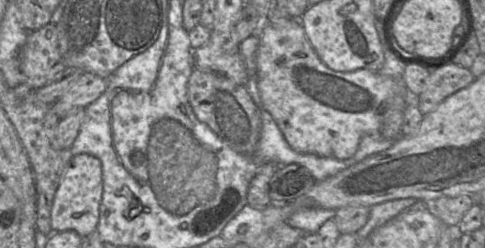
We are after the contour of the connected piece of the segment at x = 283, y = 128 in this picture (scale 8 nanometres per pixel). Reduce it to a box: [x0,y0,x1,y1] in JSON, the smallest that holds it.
[256,18,403,157]

